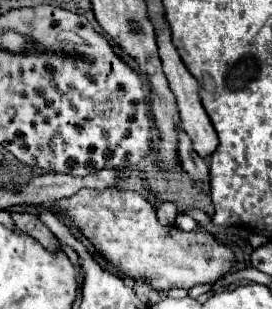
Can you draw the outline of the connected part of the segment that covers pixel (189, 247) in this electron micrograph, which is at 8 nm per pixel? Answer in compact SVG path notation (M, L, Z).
M117 187L105 191L81 189L73 197L59 199L57 207L65 221L73 225L73 231L81 233L95 247L99 257L121 275L149 281L151 289L159 293L167 293L173 287L191 289L199 283L215 283L235 261L231 249L215 241L205 229L187 233L175 225L161 225L153 205L137 191L121 191Z

